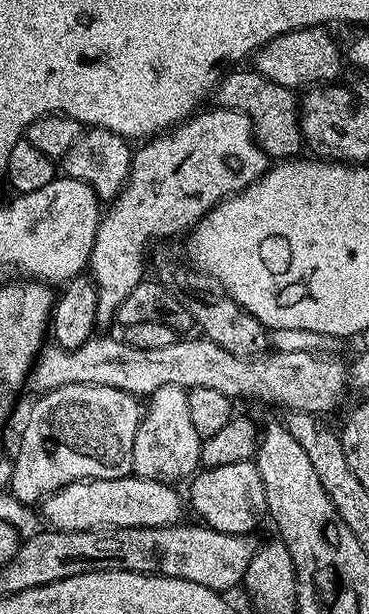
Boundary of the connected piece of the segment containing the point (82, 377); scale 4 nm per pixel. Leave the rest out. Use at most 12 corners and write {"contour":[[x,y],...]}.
{"contour":[[204,337],[41,348],[37,393],[215,389],[318,417],[347,391],[329,355],[236,355]]}

